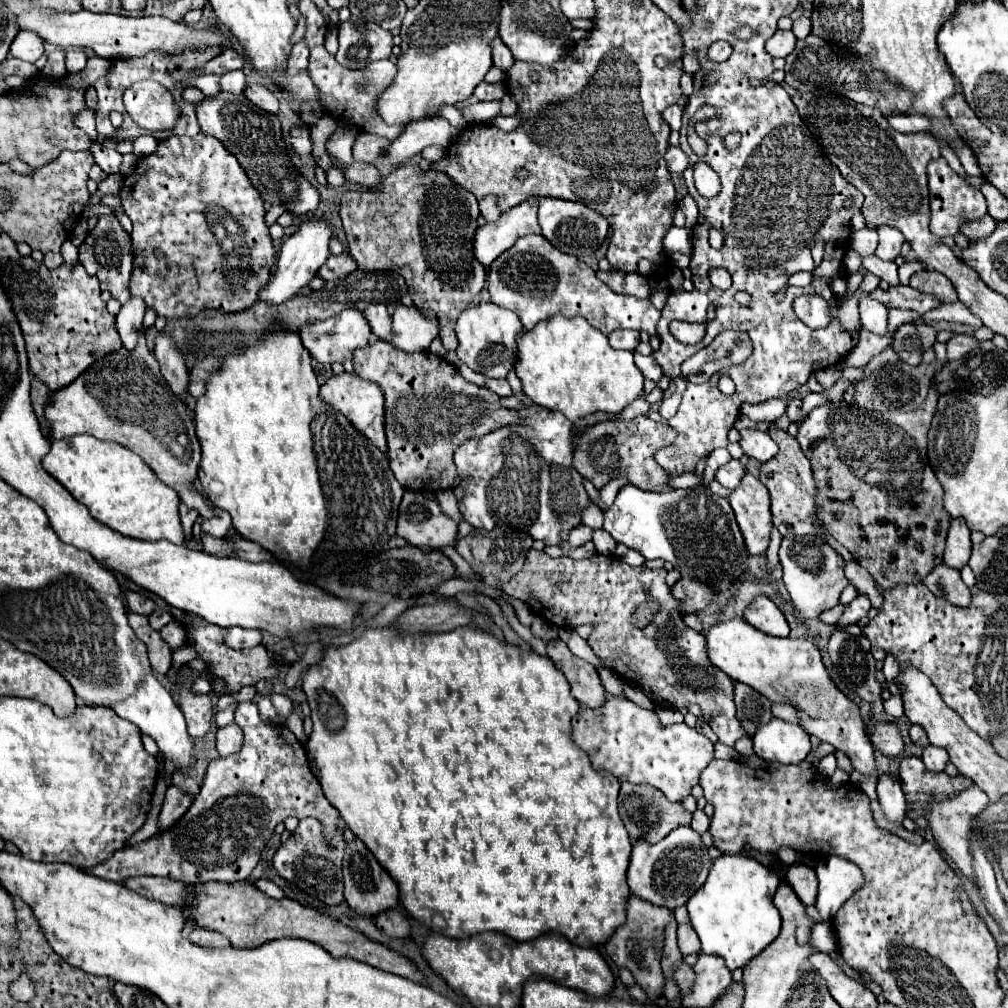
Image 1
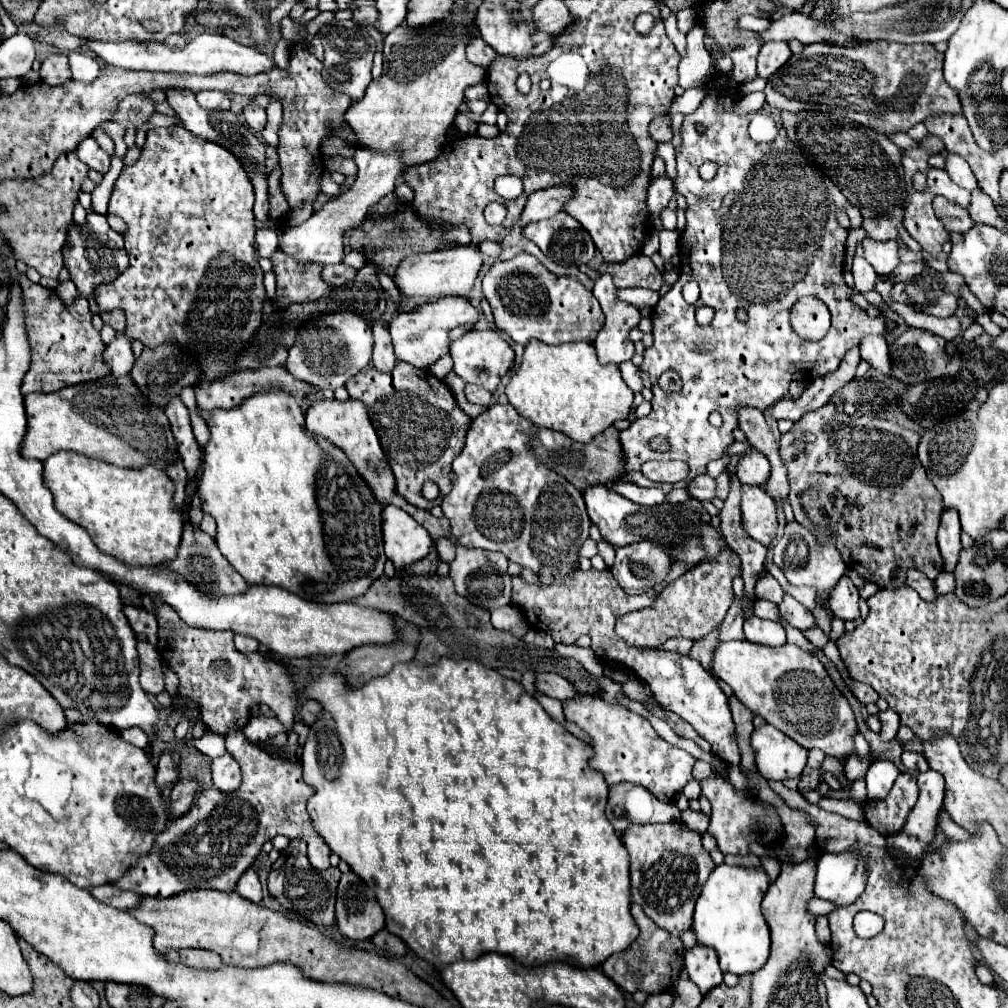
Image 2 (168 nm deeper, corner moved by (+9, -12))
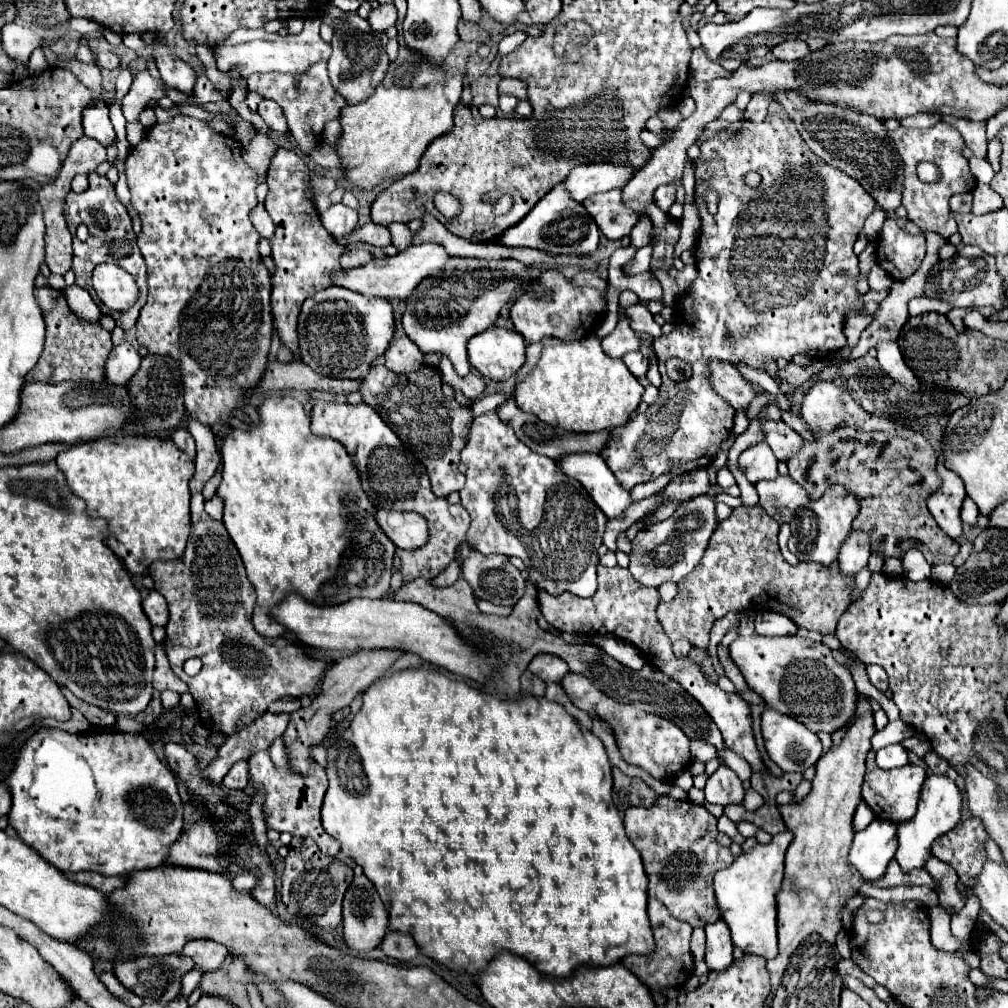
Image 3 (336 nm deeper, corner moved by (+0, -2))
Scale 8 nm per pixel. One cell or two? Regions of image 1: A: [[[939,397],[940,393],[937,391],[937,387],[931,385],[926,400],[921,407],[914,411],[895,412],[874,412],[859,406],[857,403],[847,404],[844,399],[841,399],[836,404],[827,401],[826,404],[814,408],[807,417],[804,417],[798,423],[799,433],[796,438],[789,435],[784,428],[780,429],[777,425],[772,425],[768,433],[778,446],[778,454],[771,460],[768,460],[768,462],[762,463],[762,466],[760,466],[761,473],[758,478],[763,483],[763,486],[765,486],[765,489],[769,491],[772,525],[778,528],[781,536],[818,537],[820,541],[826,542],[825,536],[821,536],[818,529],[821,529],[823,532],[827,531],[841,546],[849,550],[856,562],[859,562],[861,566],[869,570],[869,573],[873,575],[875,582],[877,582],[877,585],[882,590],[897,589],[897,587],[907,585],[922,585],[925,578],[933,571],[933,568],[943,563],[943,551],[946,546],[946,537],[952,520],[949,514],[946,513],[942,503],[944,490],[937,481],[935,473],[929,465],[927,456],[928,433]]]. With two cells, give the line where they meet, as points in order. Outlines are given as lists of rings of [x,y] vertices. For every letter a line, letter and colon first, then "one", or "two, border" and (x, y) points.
A: two, border (796, 438), (811, 466), (816, 485), (815, 501), (819, 505), (816, 516), (826, 530)

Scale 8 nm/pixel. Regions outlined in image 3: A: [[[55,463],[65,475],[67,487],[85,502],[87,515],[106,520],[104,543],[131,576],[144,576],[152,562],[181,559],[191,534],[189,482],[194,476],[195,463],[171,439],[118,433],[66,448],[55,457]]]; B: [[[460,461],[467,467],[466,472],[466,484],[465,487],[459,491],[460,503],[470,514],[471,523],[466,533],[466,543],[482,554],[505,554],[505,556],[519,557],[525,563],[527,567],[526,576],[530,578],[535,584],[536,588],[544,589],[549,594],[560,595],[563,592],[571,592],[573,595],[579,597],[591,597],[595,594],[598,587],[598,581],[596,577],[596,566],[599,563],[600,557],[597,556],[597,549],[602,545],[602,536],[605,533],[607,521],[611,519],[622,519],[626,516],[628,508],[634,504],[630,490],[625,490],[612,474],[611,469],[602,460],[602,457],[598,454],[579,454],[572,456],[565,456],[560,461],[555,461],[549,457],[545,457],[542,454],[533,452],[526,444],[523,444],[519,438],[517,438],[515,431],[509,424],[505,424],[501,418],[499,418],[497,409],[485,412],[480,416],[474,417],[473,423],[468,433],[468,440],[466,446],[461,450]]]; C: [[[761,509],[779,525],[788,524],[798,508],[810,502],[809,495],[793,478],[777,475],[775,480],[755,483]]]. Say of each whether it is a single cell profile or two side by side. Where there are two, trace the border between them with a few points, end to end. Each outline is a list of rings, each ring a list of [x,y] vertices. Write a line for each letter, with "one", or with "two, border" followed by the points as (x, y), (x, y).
A: one
B: two, border (557, 461), (556, 463), (560, 469), (567, 475), (572, 476), (582, 486), (608, 519)
C: one

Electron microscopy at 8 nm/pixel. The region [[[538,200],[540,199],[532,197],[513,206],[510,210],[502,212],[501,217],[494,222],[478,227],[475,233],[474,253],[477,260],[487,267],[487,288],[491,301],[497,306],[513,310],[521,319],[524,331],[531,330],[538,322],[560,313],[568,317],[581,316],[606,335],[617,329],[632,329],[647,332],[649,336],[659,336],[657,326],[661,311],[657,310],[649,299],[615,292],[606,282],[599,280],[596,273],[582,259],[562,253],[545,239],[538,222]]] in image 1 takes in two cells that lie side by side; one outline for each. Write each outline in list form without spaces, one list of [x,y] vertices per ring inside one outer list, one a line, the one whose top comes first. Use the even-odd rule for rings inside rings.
[[[536,197],[529,198],[502,212],[501,217],[494,222],[478,227],[473,246],[477,260],[483,266],[491,265],[518,238],[528,234],[542,235],[538,222],[538,200]]]
[[[528,234],[518,238],[487,267],[487,278],[491,301],[513,310],[521,319],[524,331],[560,313],[568,317],[581,316],[606,335],[617,329],[632,329],[659,336],[657,326],[661,311],[649,299],[615,292],[599,280],[582,259],[557,250],[543,235]]]

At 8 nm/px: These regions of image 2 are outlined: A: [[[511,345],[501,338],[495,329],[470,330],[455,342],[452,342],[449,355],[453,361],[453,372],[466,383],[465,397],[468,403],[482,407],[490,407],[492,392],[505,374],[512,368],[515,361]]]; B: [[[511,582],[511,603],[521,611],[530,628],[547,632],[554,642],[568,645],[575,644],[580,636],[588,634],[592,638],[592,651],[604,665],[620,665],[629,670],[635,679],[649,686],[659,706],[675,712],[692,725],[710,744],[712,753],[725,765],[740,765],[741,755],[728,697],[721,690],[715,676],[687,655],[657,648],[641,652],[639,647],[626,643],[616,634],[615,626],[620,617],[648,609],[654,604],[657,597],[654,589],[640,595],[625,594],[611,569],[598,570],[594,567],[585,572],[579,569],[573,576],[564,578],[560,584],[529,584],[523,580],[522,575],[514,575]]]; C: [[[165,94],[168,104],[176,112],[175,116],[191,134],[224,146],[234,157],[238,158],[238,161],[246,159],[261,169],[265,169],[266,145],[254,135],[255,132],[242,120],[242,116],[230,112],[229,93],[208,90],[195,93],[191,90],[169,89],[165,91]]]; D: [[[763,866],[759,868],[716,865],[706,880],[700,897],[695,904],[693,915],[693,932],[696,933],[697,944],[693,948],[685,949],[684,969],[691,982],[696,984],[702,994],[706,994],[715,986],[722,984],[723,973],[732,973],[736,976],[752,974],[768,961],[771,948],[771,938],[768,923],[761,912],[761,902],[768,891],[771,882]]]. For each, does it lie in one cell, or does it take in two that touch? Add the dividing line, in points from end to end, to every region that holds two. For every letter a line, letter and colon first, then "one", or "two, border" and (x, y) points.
A: two, border (466, 383), (481, 385), (491, 393)
B: one
C: two, border (195, 93), (196, 101), (202, 107), (206, 109), (228, 110)
D: two, border (697, 944), (708, 945), (716, 952), (718, 965), (722, 973)

